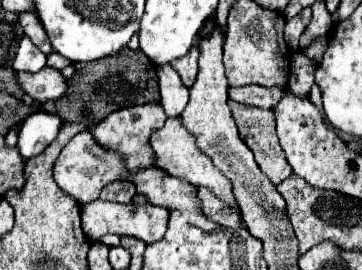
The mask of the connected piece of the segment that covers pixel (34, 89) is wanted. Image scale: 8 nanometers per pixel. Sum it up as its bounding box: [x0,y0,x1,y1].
[17,67,67,103]

